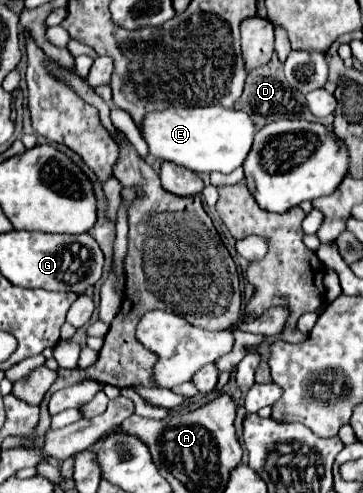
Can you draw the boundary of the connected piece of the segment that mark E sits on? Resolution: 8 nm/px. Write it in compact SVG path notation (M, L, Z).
M223 106L167 108L147 114L143 120L143 138L149 144L149 152L159 160L181 164L193 172L229 174L243 166L255 132L255 124L243 110Z

